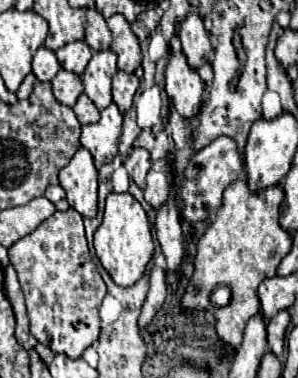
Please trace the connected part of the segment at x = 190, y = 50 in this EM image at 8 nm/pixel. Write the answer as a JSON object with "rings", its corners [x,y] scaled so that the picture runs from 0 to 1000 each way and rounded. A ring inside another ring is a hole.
{"rings":[[[624,42],[604,58],[597,95],[611,106],[611,138],[631,153],[631,169],[644,180],[671,180],[671,169],[705,159],[711,122],[671,42]]]}

